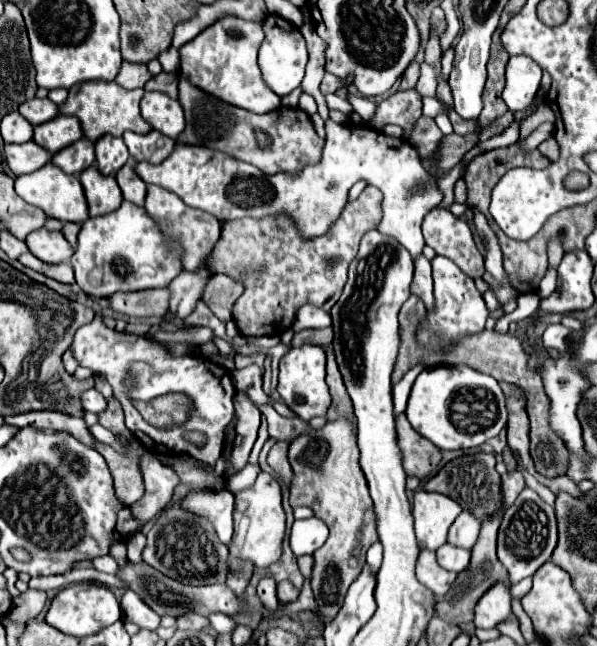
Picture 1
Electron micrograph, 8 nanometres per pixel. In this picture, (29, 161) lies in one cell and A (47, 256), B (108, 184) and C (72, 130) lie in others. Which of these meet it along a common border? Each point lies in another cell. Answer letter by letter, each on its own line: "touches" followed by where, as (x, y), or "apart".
A: apart
B: apart
C: touches (42, 146)

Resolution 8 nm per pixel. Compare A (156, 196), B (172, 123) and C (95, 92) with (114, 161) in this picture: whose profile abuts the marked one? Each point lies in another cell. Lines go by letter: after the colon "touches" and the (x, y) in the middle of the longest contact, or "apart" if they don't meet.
A: apart
B: apart
C: touches (108, 133)

